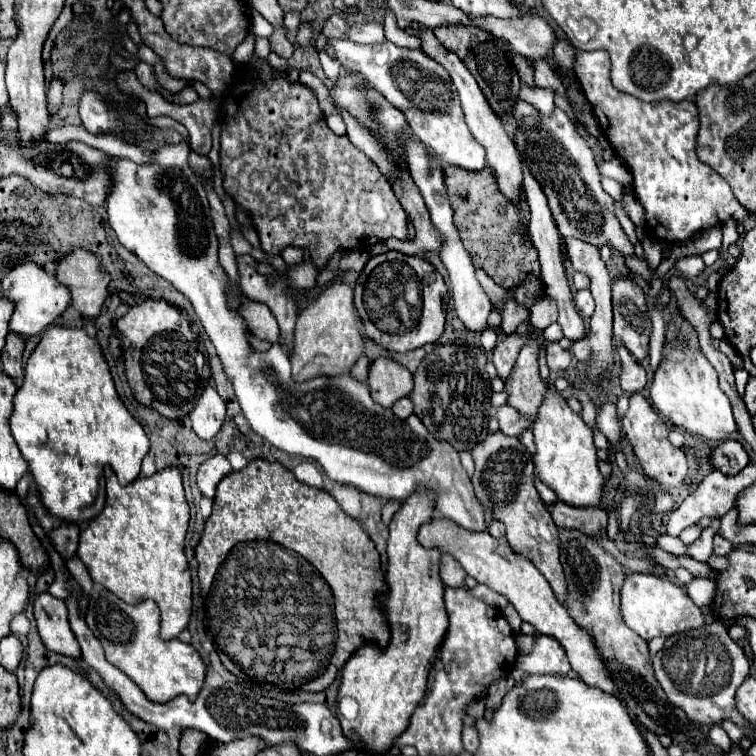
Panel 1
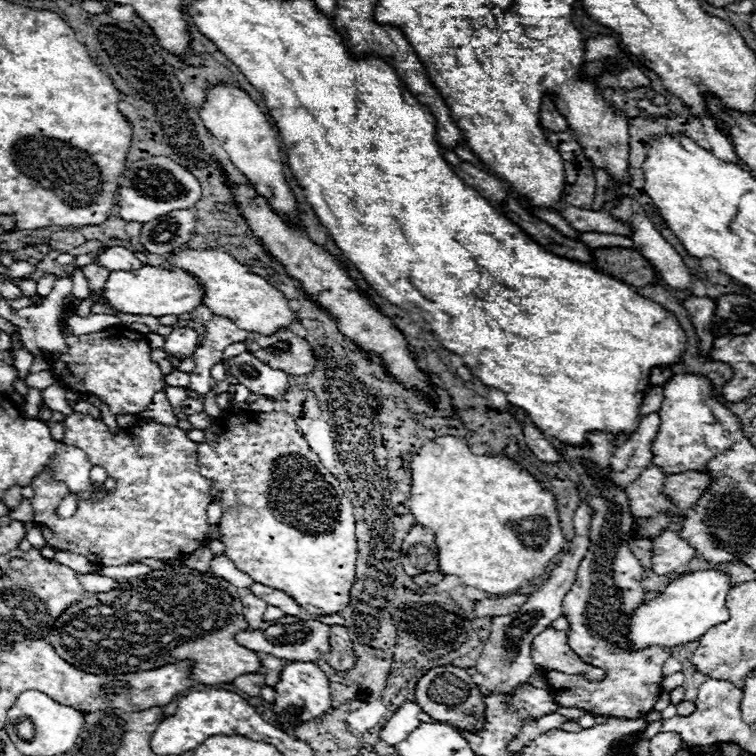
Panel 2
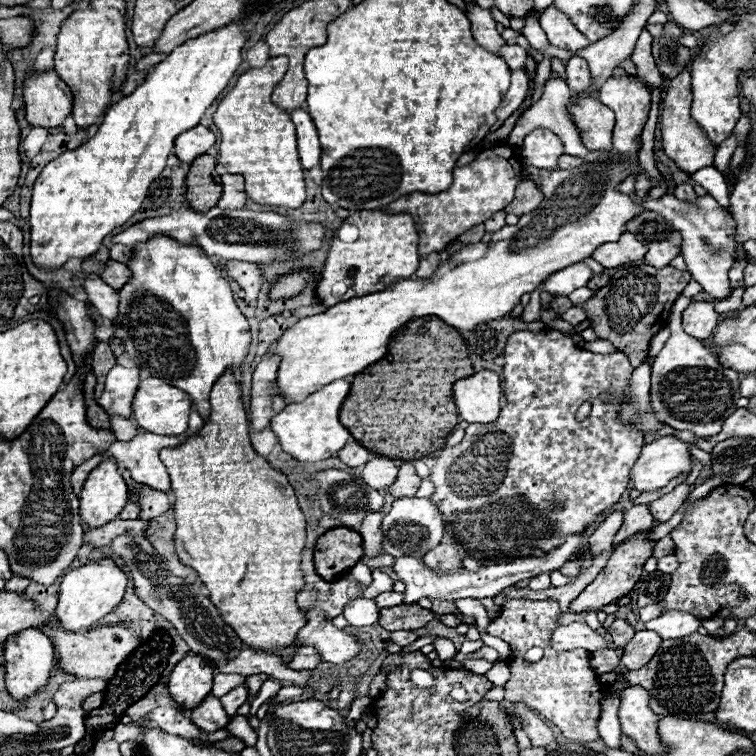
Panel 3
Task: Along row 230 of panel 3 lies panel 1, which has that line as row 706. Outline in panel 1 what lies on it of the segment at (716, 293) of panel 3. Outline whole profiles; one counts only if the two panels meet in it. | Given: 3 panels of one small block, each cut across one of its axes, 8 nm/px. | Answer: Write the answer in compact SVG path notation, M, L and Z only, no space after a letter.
M714 622L704 624L698 630L672 634L664 648L654 656L654 672L668 700L674 706L680 706L694 722L720 724L722 720L734 720L740 726L748 726L746 718L736 712L734 694L740 682L748 676L750 664L744 650L728 636L724 624Z

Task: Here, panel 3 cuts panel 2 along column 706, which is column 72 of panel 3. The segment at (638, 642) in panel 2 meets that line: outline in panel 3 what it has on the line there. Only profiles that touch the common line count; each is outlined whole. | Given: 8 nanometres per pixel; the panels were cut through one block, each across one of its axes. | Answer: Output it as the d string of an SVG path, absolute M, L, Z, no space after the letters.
M110 558L78 566L62 578L56 616L66 630L84 630L88 626L96 626L100 618L110 614L122 602L126 588L128 588L128 572L124 572Z

